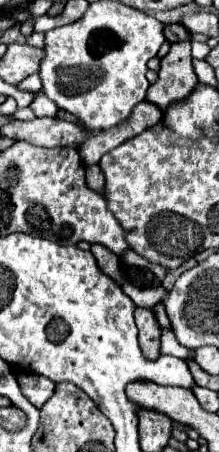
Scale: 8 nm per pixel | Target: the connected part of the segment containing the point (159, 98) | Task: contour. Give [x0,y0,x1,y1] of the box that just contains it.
[146,42,198,112]

